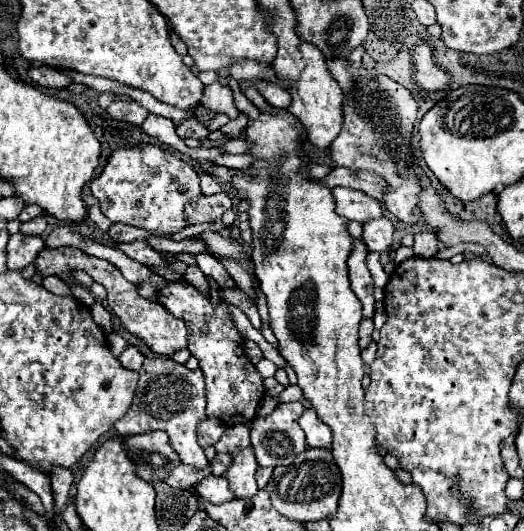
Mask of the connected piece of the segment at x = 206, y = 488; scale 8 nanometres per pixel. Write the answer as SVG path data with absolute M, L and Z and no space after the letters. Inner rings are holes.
M212 475L212 479L204 479L204 483L198 483L194 489L204 501L208 501L212 505L220 505L220 503L234 499L232 491L228 489L226 477L214 477Z

